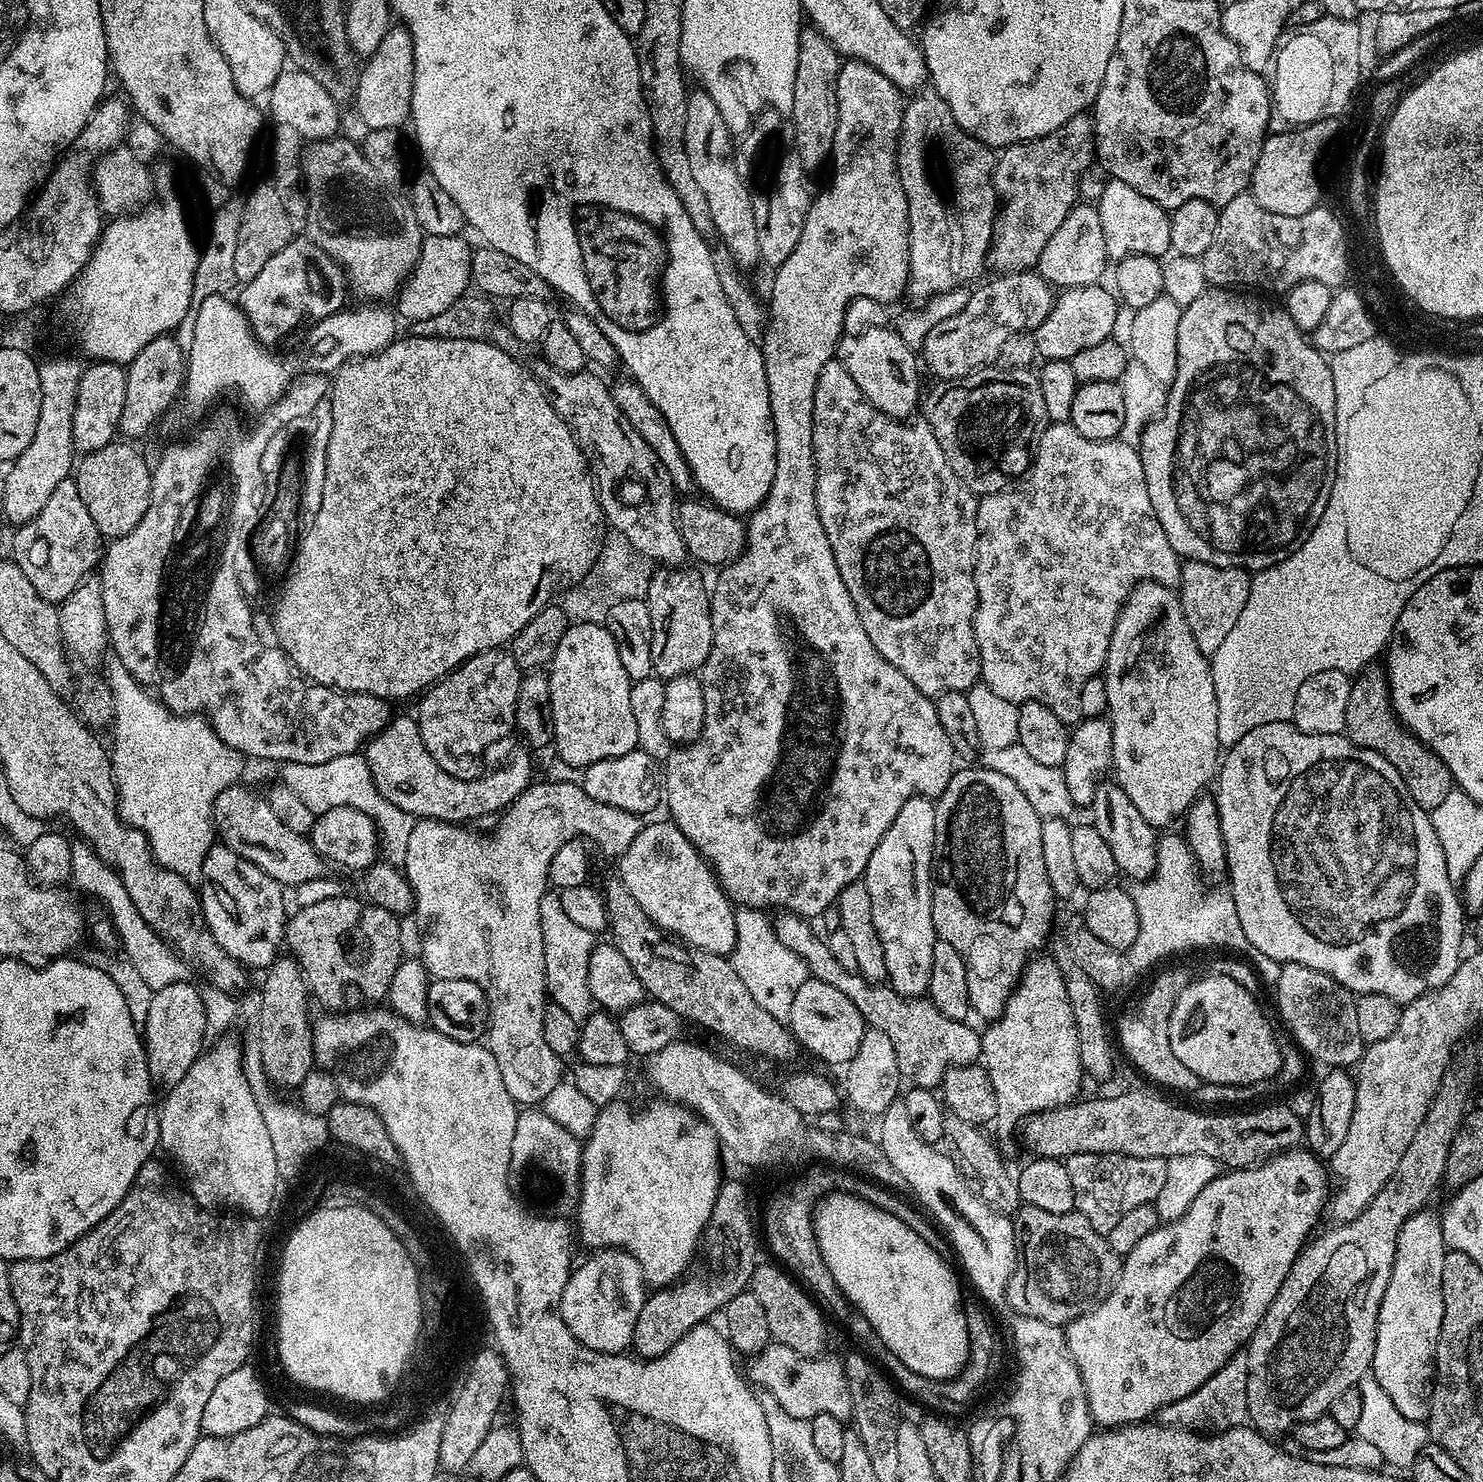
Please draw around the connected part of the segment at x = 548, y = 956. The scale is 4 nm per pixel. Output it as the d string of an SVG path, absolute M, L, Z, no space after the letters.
M545 893L539 904L542 923L545 991L551 1001L562 1006L570 1018L581 1024L591 1016L594 1001L589 990L589 958L596 945L593 931L572 922L557 895Z

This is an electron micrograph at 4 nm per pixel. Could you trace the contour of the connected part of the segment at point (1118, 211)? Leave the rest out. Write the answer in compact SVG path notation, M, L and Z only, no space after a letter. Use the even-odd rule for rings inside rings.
M1109 179L1107 183L1108 185L1100 192L1098 209L1109 257L1113 261L1134 254L1167 257L1172 247L1169 213L1162 206L1158 206L1158 202L1146 198L1146 194L1138 194L1134 186L1126 186L1126 182Z

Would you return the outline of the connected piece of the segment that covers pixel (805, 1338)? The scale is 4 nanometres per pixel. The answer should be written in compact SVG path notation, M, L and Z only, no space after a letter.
M757 1263L750 1281L750 1290L758 1302L762 1302L762 1310L766 1310L766 1322L770 1326L772 1340L802 1356L815 1357L823 1353L820 1351L828 1340L828 1328L824 1325L825 1313L820 1308L821 1313L816 1309L817 1301L783 1267L772 1264Z

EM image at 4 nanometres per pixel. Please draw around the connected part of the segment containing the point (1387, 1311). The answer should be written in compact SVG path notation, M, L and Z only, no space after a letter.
M1421 1210L1410 1216L1398 1234L1390 1286L1378 1310L1371 1375L1386 1390L1407 1420L1427 1421L1430 1385L1434 1379L1436 1343L1442 1330L1442 1258L1446 1251L1441 1221Z

